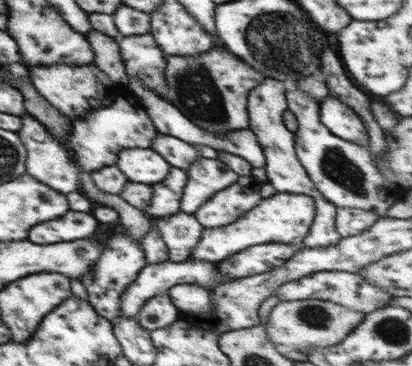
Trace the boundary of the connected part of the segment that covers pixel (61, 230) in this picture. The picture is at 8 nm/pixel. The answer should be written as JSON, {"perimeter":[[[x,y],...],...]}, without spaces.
{"perimeter":[[[66,212],[66,216],[42,222],[32,226],[28,240],[34,244],[54,244],[54,242],[72,242],[78,238],[90,236],[98,228],[98,222],[86,212]]]}

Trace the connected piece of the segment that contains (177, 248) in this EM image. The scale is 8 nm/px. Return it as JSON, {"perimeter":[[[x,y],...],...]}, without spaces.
{"perimeter":[[[182,211],[167,217],[157,217],[153,221],[154,227],[166,243],[169,260],[172,262],[188,260],[192,248],[198,244],[202,236],[200,222],[192,214]]]}

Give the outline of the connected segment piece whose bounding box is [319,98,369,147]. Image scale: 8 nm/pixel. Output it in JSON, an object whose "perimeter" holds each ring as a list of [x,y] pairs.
{"perimeter":[[[326,98],[319,106],[322,124],[342,140],[352,141],[354,144],[366,147],[369,134],[360,117],[348,106],[334,98]]]}

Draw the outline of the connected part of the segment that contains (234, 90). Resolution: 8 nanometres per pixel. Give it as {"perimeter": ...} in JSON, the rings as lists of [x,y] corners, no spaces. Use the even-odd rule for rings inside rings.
{"perimeter":[[[213,47],[208,52],[196,56],[165,55],[166,79],[165,98],[186,116],[190,122],[200,126],[214,136],[228,134],[232,130],[249,128],[249,114],[247,111],[248,92],[256,88],[264,76],[250,68],[246,62],[238,60],[226,47]]]}

